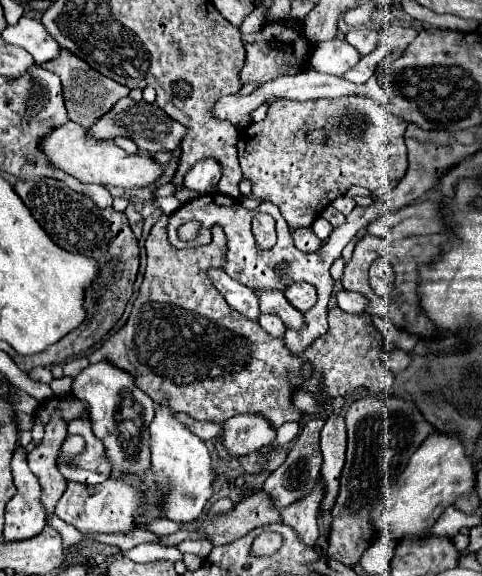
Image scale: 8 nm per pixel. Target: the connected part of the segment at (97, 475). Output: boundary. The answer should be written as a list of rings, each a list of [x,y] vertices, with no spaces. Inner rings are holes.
[[[73,420],[73,424],[67,426],[67,436],[79,434],[85,438],[85,452],[79,456],[57,456],[57,468],[65,476],[67,482],[79,482],[79,484],[101,484],[111,474],[111,464],[107,464],[103,444],[95,440],[95,434],[91,432],[91,422],[87,420]]]

